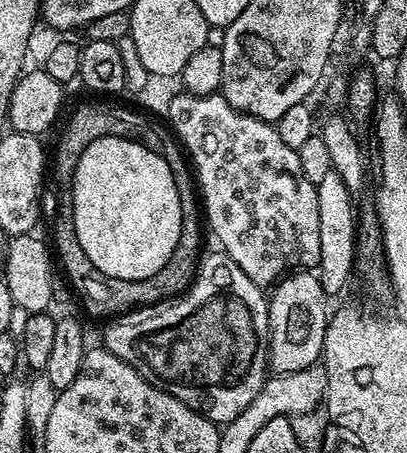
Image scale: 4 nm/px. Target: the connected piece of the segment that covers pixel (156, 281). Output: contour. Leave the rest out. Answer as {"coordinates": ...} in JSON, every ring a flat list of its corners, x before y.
{"coordinates":[[83,104,68,118,67,125,64,126,63,133,59,136,59,145,55,148,55,180,57,183,63,184,63,189,59,192,59,217,55,220,53,252,57,257,58,267,59,264,63,267,63,272,71,279,76,294,83,299,84,310,91,316,119,318,132,310,146,308,149,304,164,303,186,292,199,270,200,254,179,256,175,252,169,258,169,262,165,262,165,266,161,270,157,270,157,274,139,280,139,288,127,288,125,278,113,278,109,274,97,270,97,266,93,266,93,262,89,262,89,254,85,254,85,250,81,250,81,242,77,242,77,230,73,218,73,194,67,185,70,185,75,176,75,163,81,158,85,146,89,146,89,142,96,140,101,135,101,130,105,130,106,135,109,136,126,136,140,141,146,148,151,148,158,156,165,158,165,162,169,162,172,172,176,174,182,174,186,168,188,171,189,164,185,159,184,149,177,143,176,137,171,134,166,136,161,129,154,128,146,120,148,117,142,111,136,111,134,112,131,108,122,108,119,104]]}

